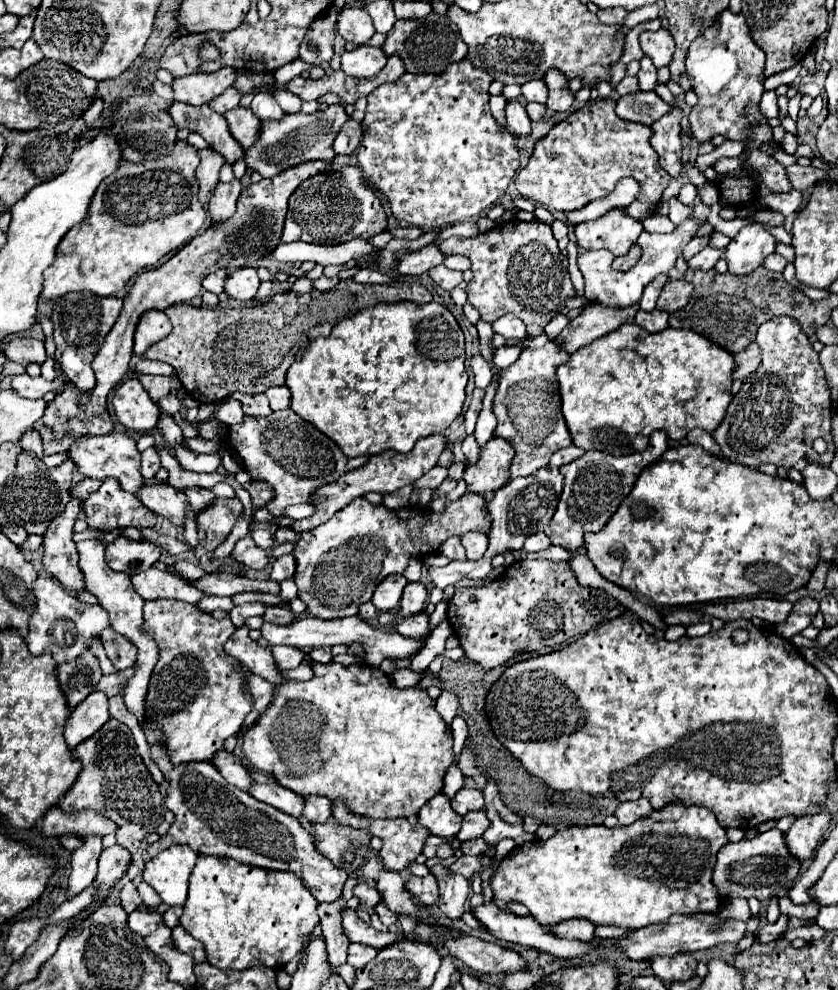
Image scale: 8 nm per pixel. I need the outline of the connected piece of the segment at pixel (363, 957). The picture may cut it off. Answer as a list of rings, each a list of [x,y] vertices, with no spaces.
[[[351,943],[351,945],[349,945],[349,959],[347,959],[347,963],[351,963],[355,969],[361,969],[361,967],[365,967],[375,955],[377,955],[377,949],[367,947],[367,945],[359,945],[359,943]]]

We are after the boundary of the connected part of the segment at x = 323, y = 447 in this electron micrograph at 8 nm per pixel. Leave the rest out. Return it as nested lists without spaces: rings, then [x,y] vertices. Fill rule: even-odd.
[[[283,409],[273,413],[267,419],[245,417],[243,425],[233,425],[225,438],[230,450],[243,459],[245,471],[253,479],[261,479],[269,483],[269,487],[277,489],[275,499],[265,507],[273,517],[283,517],[285,509],[295,503],[311,503],[313,491],[321,485],[335,483],[341,475],[365,465],[369,461],[363,457],[347,457],[327,435],[315,429],[311,423],[303,421],[295,411]]]

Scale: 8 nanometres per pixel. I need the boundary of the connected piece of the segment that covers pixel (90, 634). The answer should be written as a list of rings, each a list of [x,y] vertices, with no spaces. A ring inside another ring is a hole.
[[[39,577],[35,581],[35,613],[29,623],[27,647],[33,655],[43,655],[51,651],[51,657],[57,665],[77,659],[81,651],[87,651],[93,643],[93,637],[99,637],[105,627],[109,627],[109,615],[101,605],[87,605],[77,601],[71,593],[67,593],[61,583],[51,577]]]

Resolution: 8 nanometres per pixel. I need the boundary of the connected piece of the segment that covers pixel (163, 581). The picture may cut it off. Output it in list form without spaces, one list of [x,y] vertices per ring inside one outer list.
[[[149,567],[143,573],[137,573],[131,577],[133,589],[145,599],[179,599],[179,601],[187,601],[187,603],[197,603],[203,593],[197,591],[191,583],[183,581],[181,577],[169,573],[169,571],[159,571],[155,567]]]

